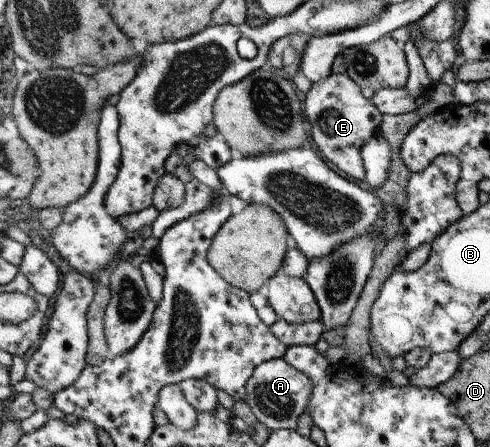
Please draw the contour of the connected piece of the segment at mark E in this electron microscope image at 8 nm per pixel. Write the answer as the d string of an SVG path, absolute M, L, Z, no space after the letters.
M333 73L327 80L312 83L312 88L302 95L302 99L309 131L312 132L312 140L320 150L320 155L348 176L365 181L366 166L362 151L372 136L382 136L380 126L383 115L380 110L370 99L364 98L359 85L347 73Z

